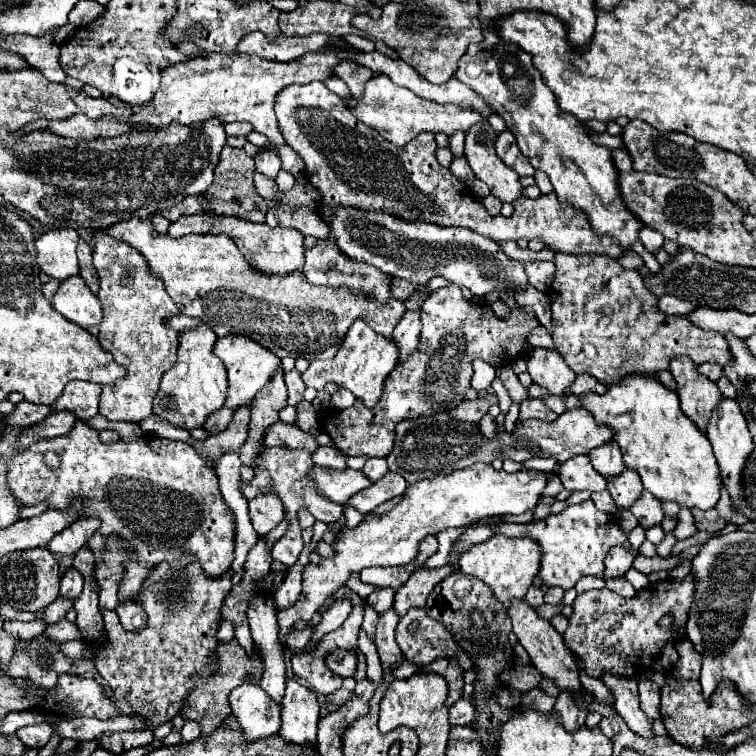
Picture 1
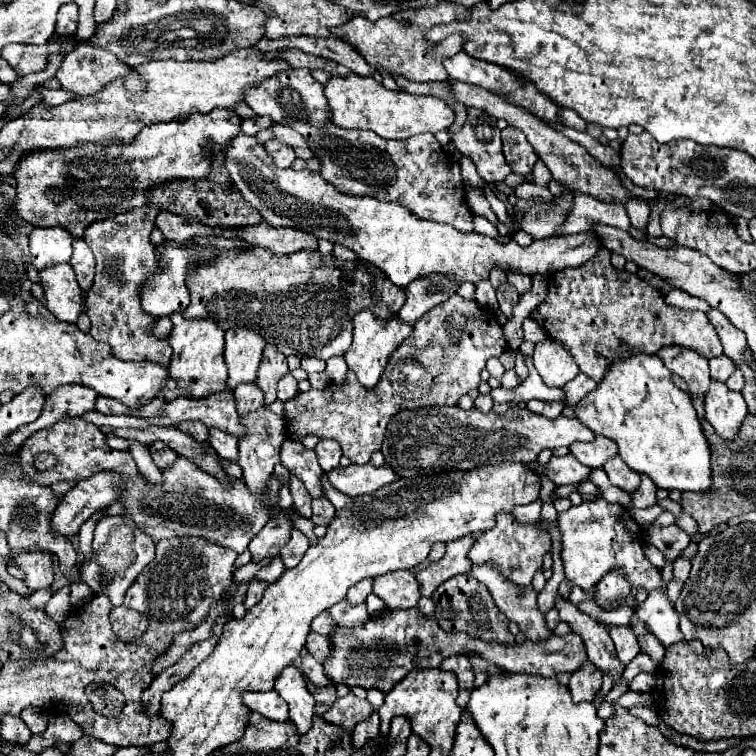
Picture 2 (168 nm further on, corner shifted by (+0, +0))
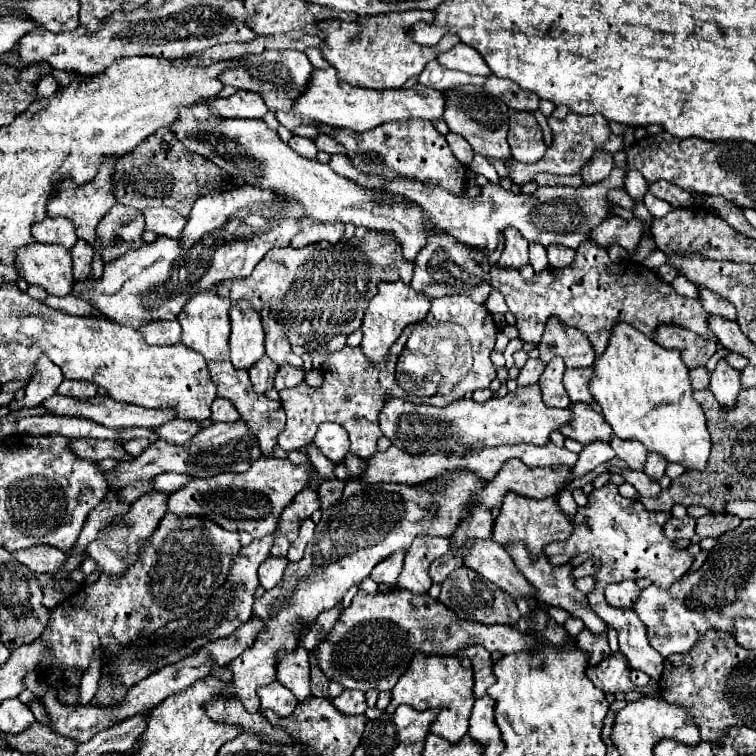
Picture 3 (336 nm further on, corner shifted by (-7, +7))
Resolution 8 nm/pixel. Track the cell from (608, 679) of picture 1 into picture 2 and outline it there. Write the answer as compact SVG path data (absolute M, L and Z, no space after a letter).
M555 600L555 606L559 610L559 616L563 622L567 622L571 626L571 630L575 634L581 634L585 648L587 648L587 656L589 660L605 674L613 678L613 684L617 684L623 676L623 664L619 662L617 654L615 654L615 646L613 640L607 632L607 628L599 622L595 622L593 618L589 618L587 614L583 614L575 604L571 604L569 600Z

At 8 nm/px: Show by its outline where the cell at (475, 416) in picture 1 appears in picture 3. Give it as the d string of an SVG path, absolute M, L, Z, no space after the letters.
M628 323L614 327L606 351L592 365L594 375L590 381L590 393L602 407L604 419L620 439L638 439L648 451L660 453L670 463L682 463L686 469L702 471L710 455L710 435L706 429L706 417L702 407L692 397L692 385L688 367L684 365L678 349L664 349L642 331L632 329Z

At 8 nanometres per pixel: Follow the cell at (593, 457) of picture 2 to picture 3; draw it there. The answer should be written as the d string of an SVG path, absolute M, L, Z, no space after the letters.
M570 403L568 409L572 411L572 419L560 427L564 437L572 437L582 445L588 445L596 439L610 441L612 429L600 413L592 411L588 403Z

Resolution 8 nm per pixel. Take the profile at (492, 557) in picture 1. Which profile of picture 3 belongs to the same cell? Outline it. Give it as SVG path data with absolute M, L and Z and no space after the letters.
M510 491L510 493L504 495L500 515L496 517L496 523L494 523L492 539L496 539L502 545L506 545L512 539L522 539L526 543L526 547L530 549L530 555L536 557L546 543L564 541L572 535L572 531L574 531L574 523L568 519L568 515L562 513L556 499L552 499L552 497L532 499L532 497L516 495L516 493Z

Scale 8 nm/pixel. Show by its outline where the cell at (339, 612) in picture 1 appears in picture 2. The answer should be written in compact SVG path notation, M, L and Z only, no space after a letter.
M371 578L369 580L361 580L355 586L351 586L347 596L345 596L345 600L349 600L353 606L357 606L357 604L363 604L369 594L371 594Z

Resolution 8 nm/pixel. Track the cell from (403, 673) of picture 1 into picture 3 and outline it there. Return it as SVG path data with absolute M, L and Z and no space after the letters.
M390 589L386 593L358 591L348 609L340 615L334 629L316 647L316 661L322 673L344 689L358 691L392 691L400 675L406 671L414 653L454 655L456 651L482 645L490 653L520 653L536 649L540 643L510 625L484 625L456 617L454 611L432 599L428 593L410 593L406 589Z

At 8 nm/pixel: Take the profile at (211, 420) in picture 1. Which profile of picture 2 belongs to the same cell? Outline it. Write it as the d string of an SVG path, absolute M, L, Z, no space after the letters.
M199 420L181 422L179 428L185 430L185 432L189 432L189 436L195 436L197 440L207 440L207 438L209 438L209 428L207 428L203 422L199 422Z

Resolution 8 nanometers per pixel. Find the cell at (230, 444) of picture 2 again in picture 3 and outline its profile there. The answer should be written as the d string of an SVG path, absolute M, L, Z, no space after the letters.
M218 397L214 403L212 403L212 421L236 421L240 415L234 407L232 401L224 399L224 397Z

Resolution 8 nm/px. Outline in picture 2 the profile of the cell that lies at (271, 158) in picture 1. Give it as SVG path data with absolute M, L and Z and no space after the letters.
M273 140L265 142L265 150L267 150L267 154L273 158L273 162L275 162L277 168L289 168L291 162L295 160L293 148L283 146L283 144L279 144L279 142L273 142Z

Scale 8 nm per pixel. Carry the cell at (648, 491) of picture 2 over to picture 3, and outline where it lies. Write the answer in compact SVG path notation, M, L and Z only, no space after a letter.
M648 453L648 459L646 459L646 467L644 467L644 471L646 471L646 475L652 477L654 481L660 481L660 477L662 477L664 471L666 471L666 465L668 465L668 461L666 461L662 455Z

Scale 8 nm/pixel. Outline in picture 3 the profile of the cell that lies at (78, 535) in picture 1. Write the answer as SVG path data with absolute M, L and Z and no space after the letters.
M164 473L164 475L158 475L158 477L156 477L156 489L174 493L174 491L182 489L184 485L188 485L192 479L194 479L194 477L190 477L190 475L186 475L186 473Z

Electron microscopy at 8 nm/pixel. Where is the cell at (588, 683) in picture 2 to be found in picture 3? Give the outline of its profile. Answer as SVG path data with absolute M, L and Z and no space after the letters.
M584 629L578 637L576 637L576 643L582 651L586 651L590 655L590 665L598 665L604 657L608 657L612 651L608 647L608 639L606 639L606 633L592 633L588 629Z

